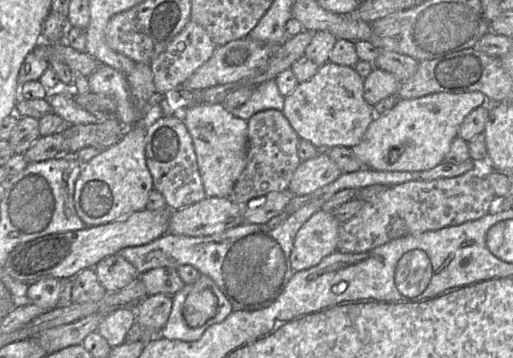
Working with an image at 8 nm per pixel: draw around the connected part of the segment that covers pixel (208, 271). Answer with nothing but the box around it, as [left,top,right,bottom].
[117,168,419,311]

